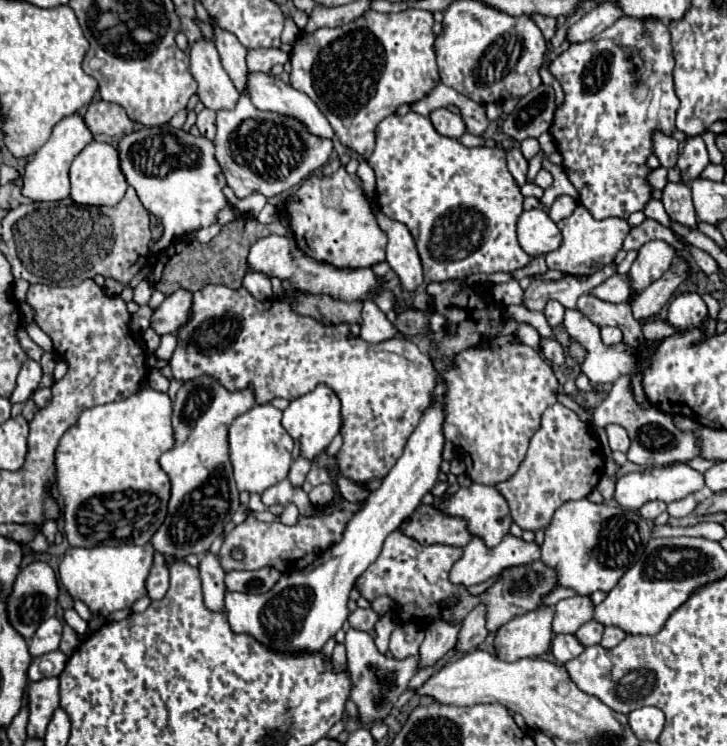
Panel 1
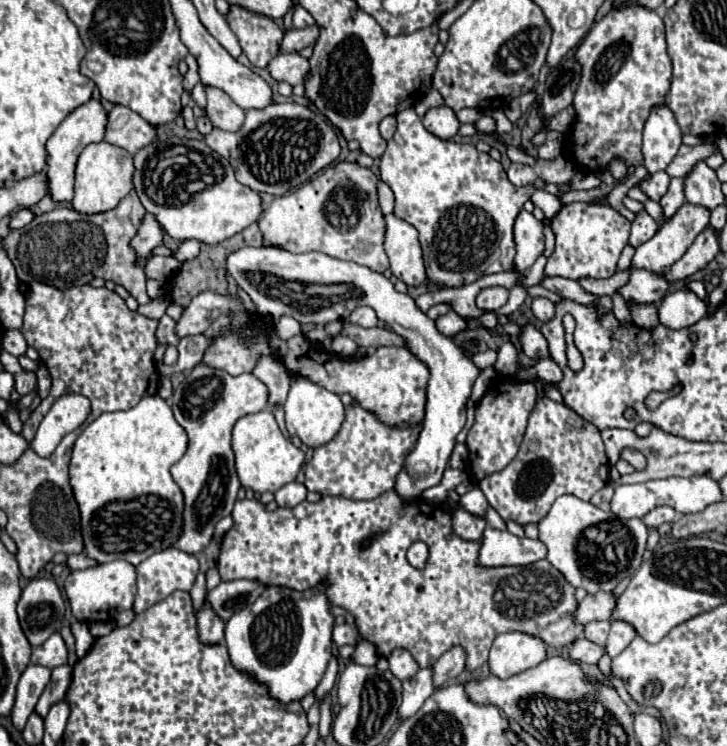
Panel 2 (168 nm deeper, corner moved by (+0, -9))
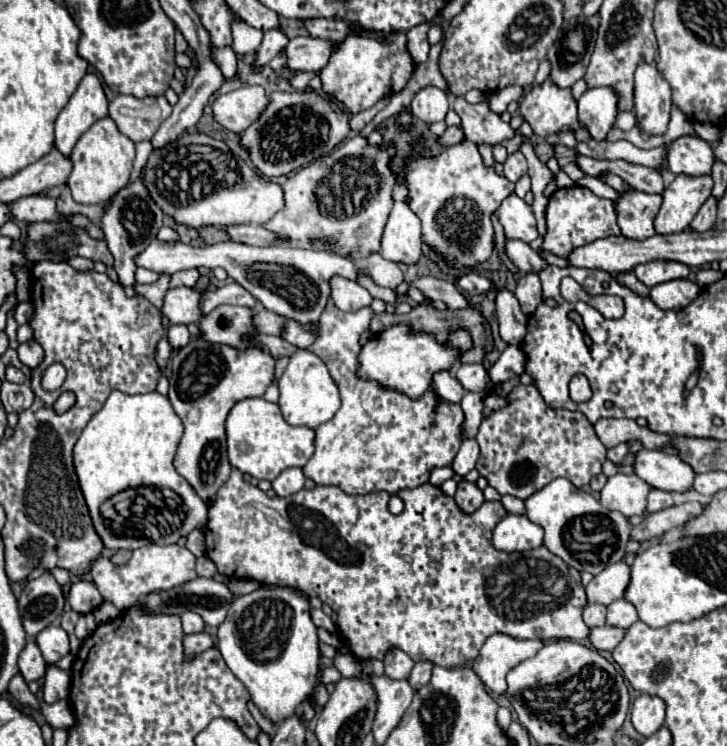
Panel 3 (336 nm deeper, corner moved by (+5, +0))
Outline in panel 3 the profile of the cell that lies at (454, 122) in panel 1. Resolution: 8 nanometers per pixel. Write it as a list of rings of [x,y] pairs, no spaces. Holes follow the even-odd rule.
[[[426,86],[418,90],[412,98],[410,112],[424,120],[426,124],[430,122],[442,122],[446,112],[448,112],[448,98],[446,92],[442,92],[436,86]]]

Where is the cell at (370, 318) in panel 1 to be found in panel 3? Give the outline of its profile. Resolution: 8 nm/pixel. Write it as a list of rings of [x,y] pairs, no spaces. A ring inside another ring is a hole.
[[[330,278],[330,296],[340,310],[352,312],[372,304],[372,296],[366,288],[358,286],[354,280],[348,278]]]

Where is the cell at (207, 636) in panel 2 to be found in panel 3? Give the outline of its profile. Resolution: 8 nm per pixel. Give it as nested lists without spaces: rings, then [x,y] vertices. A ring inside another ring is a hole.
[[[202,632],[202,634],[190,634],[184,638],[184,650],[186,650],[186,658],[194,658],[194,654],[202,654],[204,650],[212,648],[214,642],[212,638]]]

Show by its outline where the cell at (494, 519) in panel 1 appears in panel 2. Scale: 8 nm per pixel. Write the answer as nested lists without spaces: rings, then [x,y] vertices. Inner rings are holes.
[[[479,487],[467,491],[467,493],[459,499],[459,505],[461,505],[465,511],[471,511],[471,515],[485,517],[485,513],[487,513],[487,499],[485,499],[485,495],[481,493]]]

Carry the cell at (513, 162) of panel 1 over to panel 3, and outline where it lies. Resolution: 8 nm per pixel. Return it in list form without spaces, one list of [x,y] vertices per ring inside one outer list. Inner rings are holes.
[[[514,152],[508,156],[508,160],[504,162],[504,176],[510,180],[510,182],[516,182],[520,180],[524,174],[526,174],[528,166],[526,166],[526,158],[522,152]]]

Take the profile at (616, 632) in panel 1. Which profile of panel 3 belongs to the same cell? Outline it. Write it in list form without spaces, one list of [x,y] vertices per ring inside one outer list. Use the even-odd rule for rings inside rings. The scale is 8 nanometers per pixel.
[[[624,598],[622,600],[616,600],[608,606],[608,618],[606,622],[610,626],[618,626],[618,628],[630,628],[634,622],[638,620],[638,614],[636,614],[636,608],[626,602]]]

